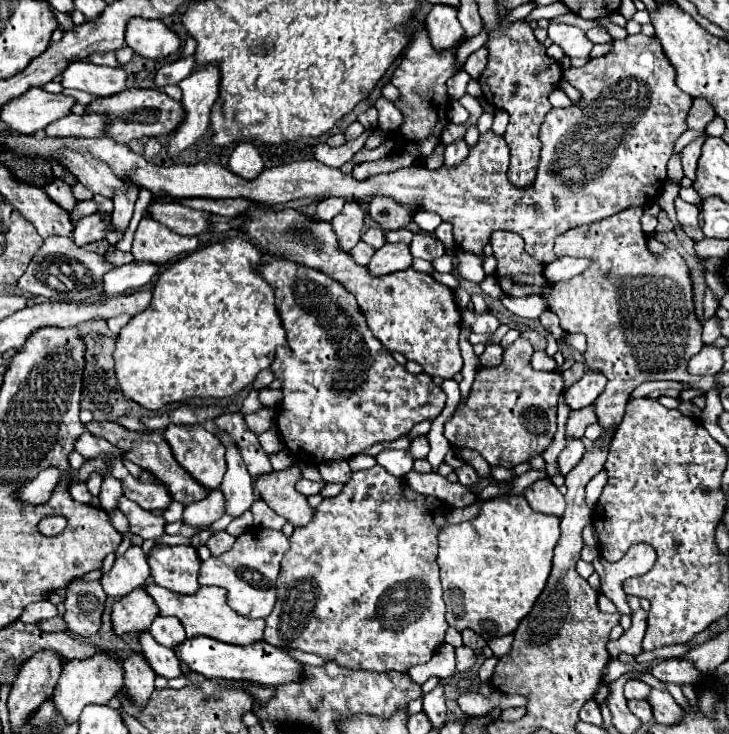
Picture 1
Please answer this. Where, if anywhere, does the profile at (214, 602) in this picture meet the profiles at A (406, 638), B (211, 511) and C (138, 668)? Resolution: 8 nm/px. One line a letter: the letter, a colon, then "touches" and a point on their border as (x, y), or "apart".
A: touches (263, 628)
B: apart
C: apart

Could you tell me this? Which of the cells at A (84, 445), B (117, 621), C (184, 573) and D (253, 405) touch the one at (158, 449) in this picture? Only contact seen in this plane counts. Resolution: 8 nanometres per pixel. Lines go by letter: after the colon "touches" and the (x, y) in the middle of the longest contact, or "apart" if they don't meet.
A: touches (106, 440)
B: apart
C: apart
D: apart

